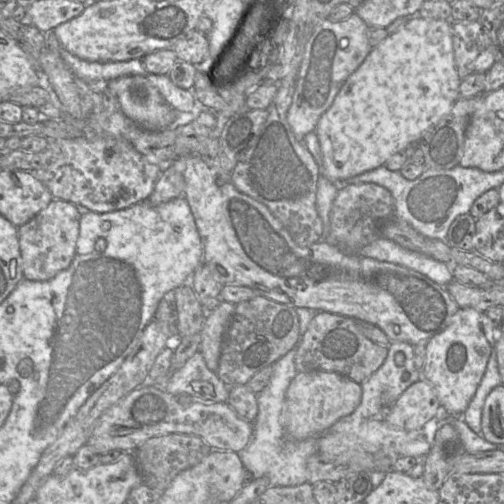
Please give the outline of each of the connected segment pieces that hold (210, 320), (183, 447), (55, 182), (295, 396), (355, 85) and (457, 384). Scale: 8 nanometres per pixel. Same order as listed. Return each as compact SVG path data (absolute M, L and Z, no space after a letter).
M221 302L214 310L207 313L199 332L201 336L199 352L207 367L215 373L218 370L225 333L235 308L236 304Z
M171 433L150 438L129 453L142 483L162 493L179 473L199 464L211 451L208 443L196 435Z
M107 87L98 89L96 93L98 93L98 104L88 116L77 119L65 115L61 118L78 129L81 136L73 139L48 139L47 149L53 151L50 164L46 168L27 172L32 173L47 187L53 199L70 202L77 208L85 208L91 212L106 213L126 209L146 201L154 191L156 181L161 174L161 167L150 163L126 138L126 131L135 123L124 115L115 96Z
M324 370L298 372L290 382L285 396L286 435L293 440L303 440L326 434L339 419L354 412L361 398L361 384L344 375Z
M420 16L406 22L395 33L388 35L376 47L371 48L361 65L345 80L331 107L320 117L315 133L322 151L321 176L341 185L344 184L344 181L354 176L385 165L392 155L404 150L409 143L417 141L428 129L451 111L453 105L459 100L460 83L461 78L458 75L454 61L452 22L427 19Z
M460 308L449 326L428 341L421 375L433 384L442 411L446 414L462 416L468 408L485 373L495 342L494 324L485 312L474 308Z

